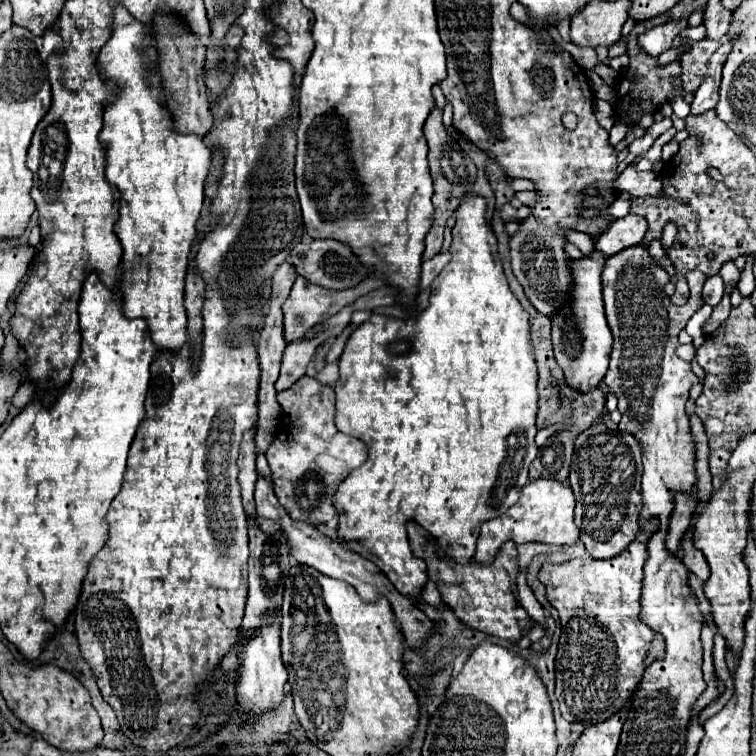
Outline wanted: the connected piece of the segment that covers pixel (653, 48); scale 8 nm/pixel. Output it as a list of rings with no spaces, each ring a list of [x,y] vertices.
[[[668,21],[664,25],[656,25],[654,29],[648,29],[646,33],[640,35],[638,43],[640,47],[652,55],[652,57],[658,57],[660,53],[664,53],[666,49],[672,47],[672,39],[686,27],[686,21]]]

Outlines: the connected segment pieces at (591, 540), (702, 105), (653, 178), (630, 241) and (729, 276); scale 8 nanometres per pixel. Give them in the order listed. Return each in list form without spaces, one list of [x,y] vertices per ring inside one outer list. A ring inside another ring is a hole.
[[[594,423],[580,433],[574,443],[568,483],[576,497],[576,525],[586,551],[596,559],[608,559],[628,547],[640,529],[640,443],[622,431],[610,431],[604,423]]]
[[[728,39],[712,55],[712,59],[708,63],[706,77],[702,79],[698,91],[694,93],[692,113],[704,113],[704,111],[716,107],[716,103],[718,103],[718,87],[720,87],[720,79],[722,79],[722,65],[724,65],[728,53],[732,51],[732,45],[734,45],[734,39]]]
[[[628,165],[618,179],[614,181],[616,189],[628,191],[632,197],[658,197],[662,195],[662,180],[659,175],[648,171],[648,173],[638,173],[634,165]]]
[[[628,213],[626,217],[614,219],[612,227],[598,239],[596,249],[606,253],[606,257],[610,257],[626,247],[638,245],[644,239],[646,231],[648,231],[646,219],[642,215]]]
[[[732,261],[724,263],[724,267],[720,269],[720,275],[722,275],[722,279],[724,279],[726,285],[728,285],[728,283],[736,283],[736,281],[740,279],[740,271],[734,267]]]

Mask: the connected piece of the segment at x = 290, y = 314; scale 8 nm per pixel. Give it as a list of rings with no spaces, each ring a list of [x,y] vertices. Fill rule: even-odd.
[[[298,275],[296,281],[294,281],[294,285],[292,285],[292,291],[290,291],[288,299],[282,305],[282,311],[284,311],[284,339],[286,339],[286,343],[302,341],[314,329],[314,325],[324,323],[326,319],[330,319],[332,315],[336,315],[342,307],[354,303],[354,299],[358,299],[360,295],[364,295],[364,293],[376,289],[376,287],[382,287],[384,283],[386,283],[386,279],[372,275],[372,277],[366,277],[358,287],[346,289],[346,291],[342,291],[342,295],[334,295],[334,291],[318,287],[318,285],[310,285],[308,279],[304,279],[302,275]]]

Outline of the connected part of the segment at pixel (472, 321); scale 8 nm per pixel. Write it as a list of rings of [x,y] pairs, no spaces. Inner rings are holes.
[[[468,193],[462,197],[458,209],[456,209],[456,225],[452,231],[452,245],[450,245],[450,263],[444,267],[444,271],[432,281],[430,287],[430,303],[428,307],[418,313],[414,319],[408,319],[406,323],[398,319],[388,319],[380,313],[372,313],[368,321],[364,321],[358,329],[352,331],[344,353],[340,357],[340,381],[336,383],[336,427],[342,433],[348,433],[352,437],[362,439],[368,445],[368,459],[364,465],[354,469],[338,487],[334,495],[334,507],[340,513],[338,533],[342,541],[358,541],[362,547],[354,547],[352,551],[364,555],[372,563],[380,567],[380,571],[394,583],[394,587],[402,595],[420,597],[420,589],[426,583],[426,573],[422,569],[422,559],[416,559],[410,545],[406,545],[406,519],[414,519],[420,523],[436,541],[440,549],[444,549],[446,557],[454,557],[456,561],[468,561],[474,557],[476,539],[480,535],[480,525],[488,519],[494,519],[502,515],[506,509],[510,509],[520,495],[520,489],[528,483],[528,465],[536,457],[538,447],[534,443],[536,435],[536,413],[538,413],[538,367],[534,357],[534,347],[530,341],[530,315],[524,311],[516,295],[512,295],[508,279],[502,269],[502,261],[498,257],[498,239],[492,231],[492,227],[486,221],[486,199],[478,197],[476,193]],[[394,343],[408,343],[408,353],[394,353],[390,345]]]

